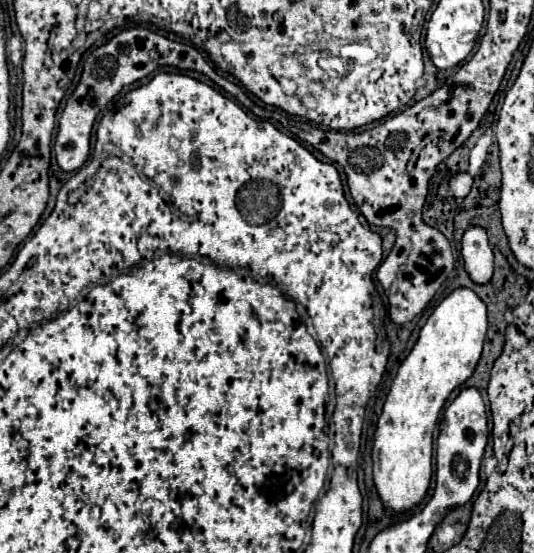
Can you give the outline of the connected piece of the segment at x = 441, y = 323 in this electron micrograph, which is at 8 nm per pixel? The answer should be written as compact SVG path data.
M456 288L434 308L412 352L400 364L382 406L372 446L374 484L386 508L404 512L426 496L432 478L434 426L452 390L472 376L482 354L486 328L486 304L470 288Z

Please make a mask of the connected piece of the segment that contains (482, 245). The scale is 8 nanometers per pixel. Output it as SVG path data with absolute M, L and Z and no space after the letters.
M470 226L462 236L462 258L466 272L476 284L488 284L494 270L494 254L486 230Z

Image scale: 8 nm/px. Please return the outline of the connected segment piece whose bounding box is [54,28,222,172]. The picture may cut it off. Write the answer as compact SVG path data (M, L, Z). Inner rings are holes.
M146 28L122 30L108 44L96 48L86 58L78 88L72 92L72 96L70 96L62 116L60 116L58 136L56 136L56 142L54 142L58 166L66 172L82 168L84 162L88 160L88 154L90 154L90 132L94 128L94 122L96 122L98 114L106 108L106 104L124 86L128 86L136 80L142 80L142 78L150 76L152 72L156 72L164 66L172 66L172 68L178 68L178 70L198 70L198 72L206 74L208 78L222 78L214 72L214 68L202 58L202 54L192 44L168 40L168 38L164 38L156 32L150 32Z

